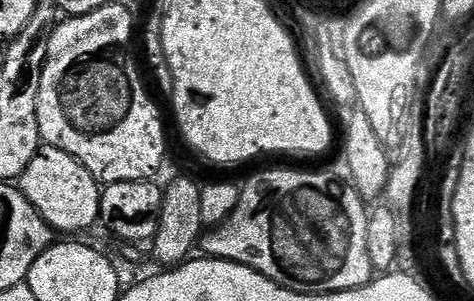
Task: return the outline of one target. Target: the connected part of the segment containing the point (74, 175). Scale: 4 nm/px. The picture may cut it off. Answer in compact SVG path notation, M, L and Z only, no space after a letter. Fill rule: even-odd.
M40 148L39 154L25 167L19 176L17 188L23 192L25 199L49 223L56 234L83 233L99 221L100 182L73 155L60 149Z

